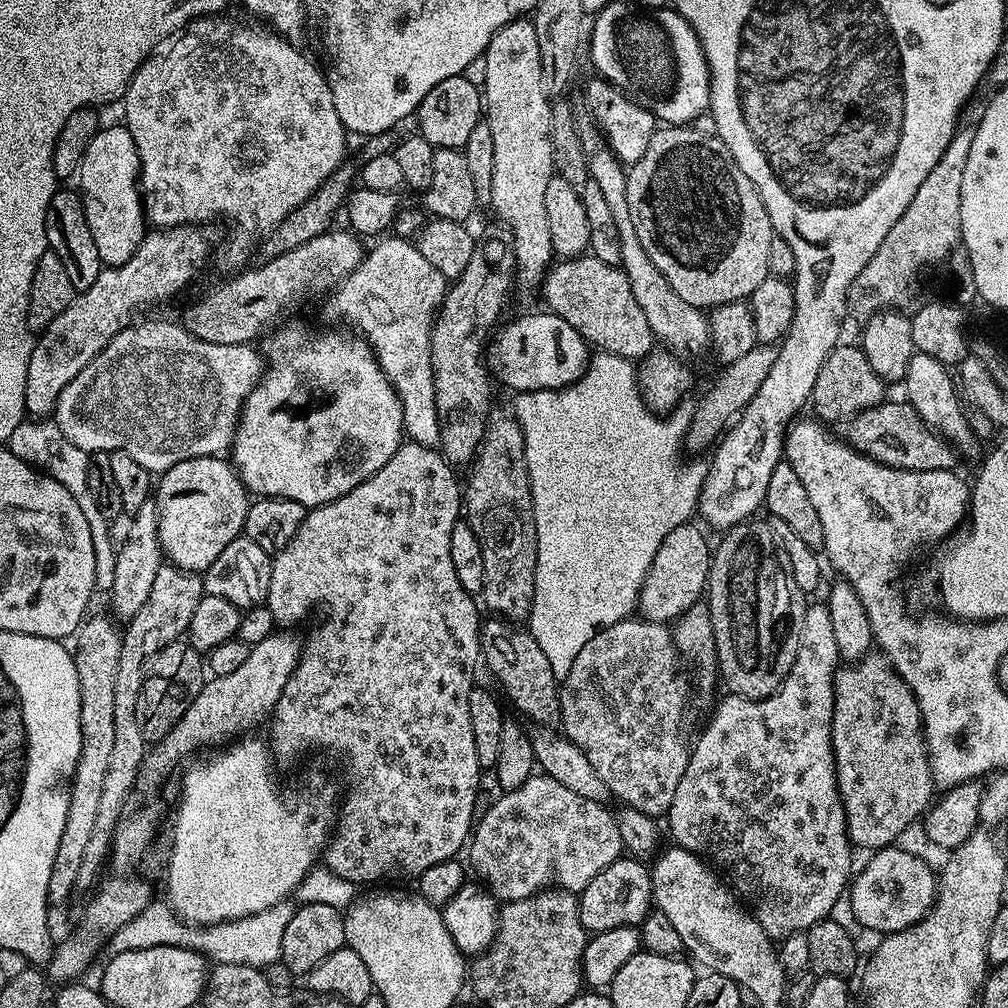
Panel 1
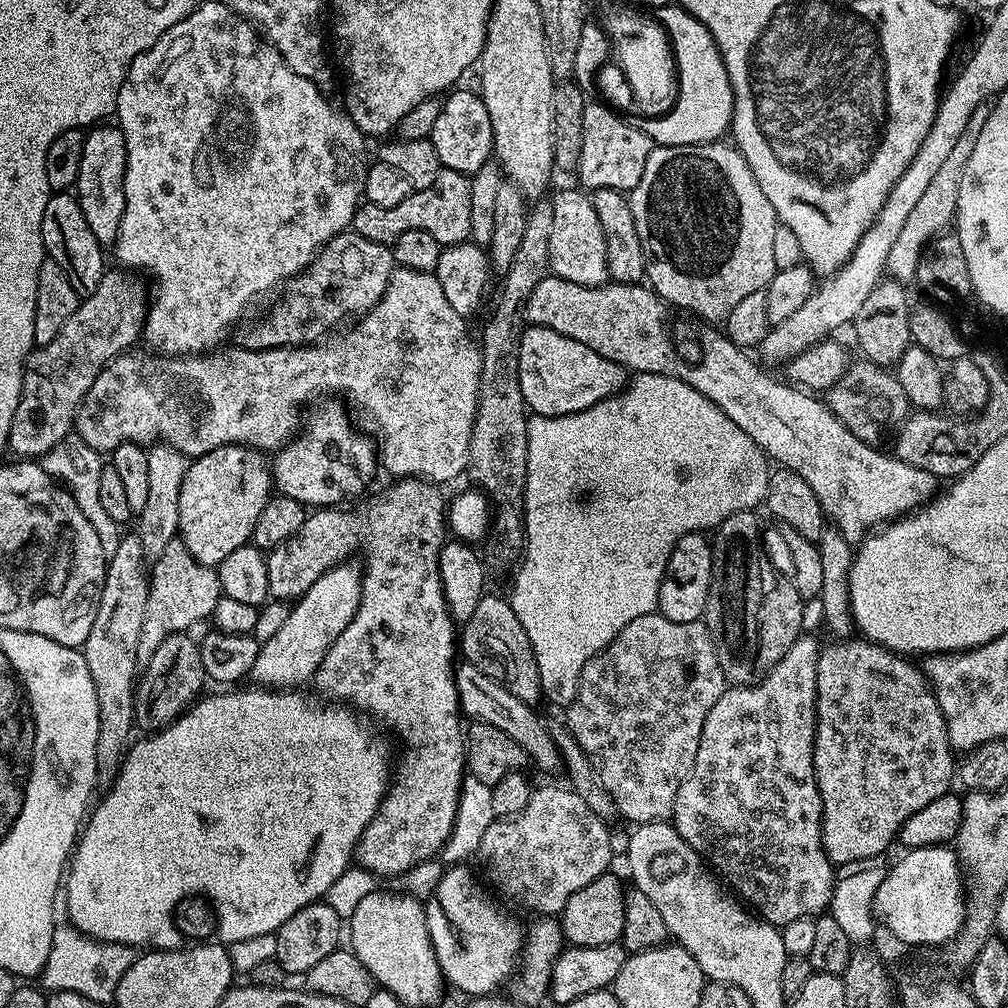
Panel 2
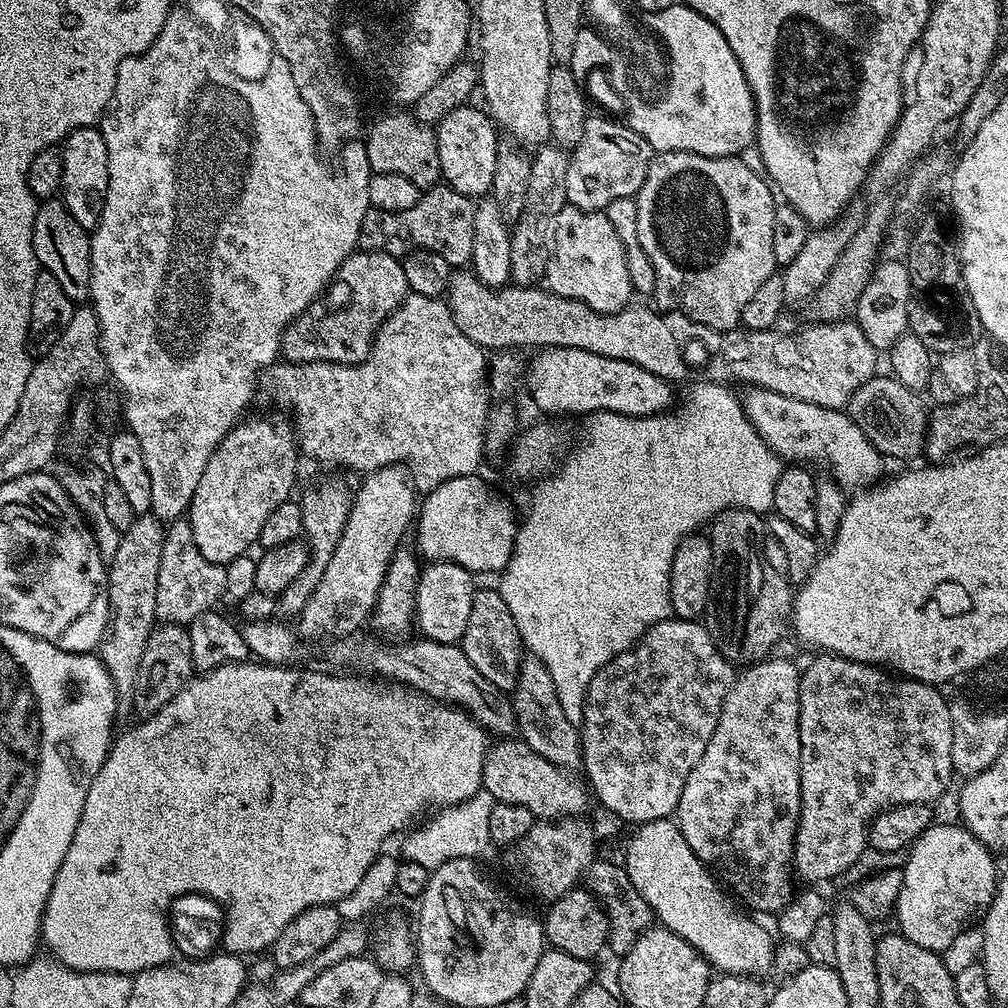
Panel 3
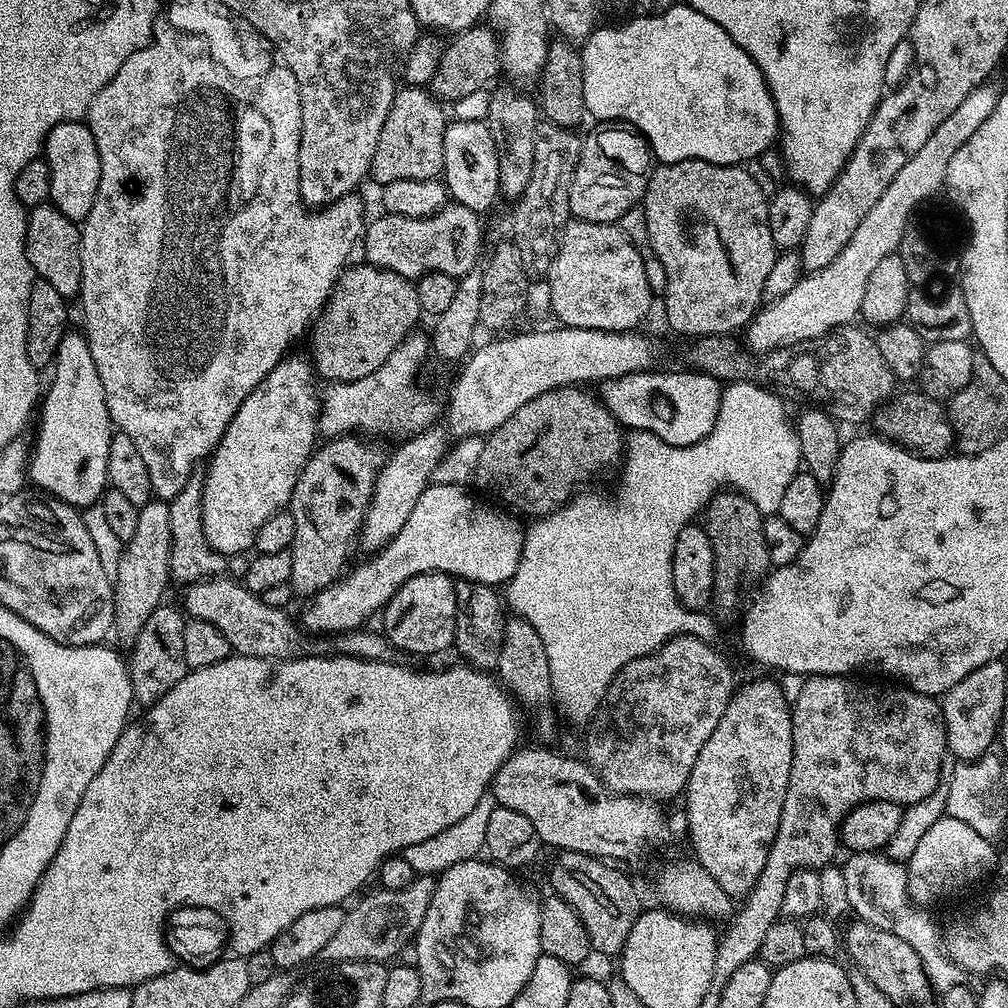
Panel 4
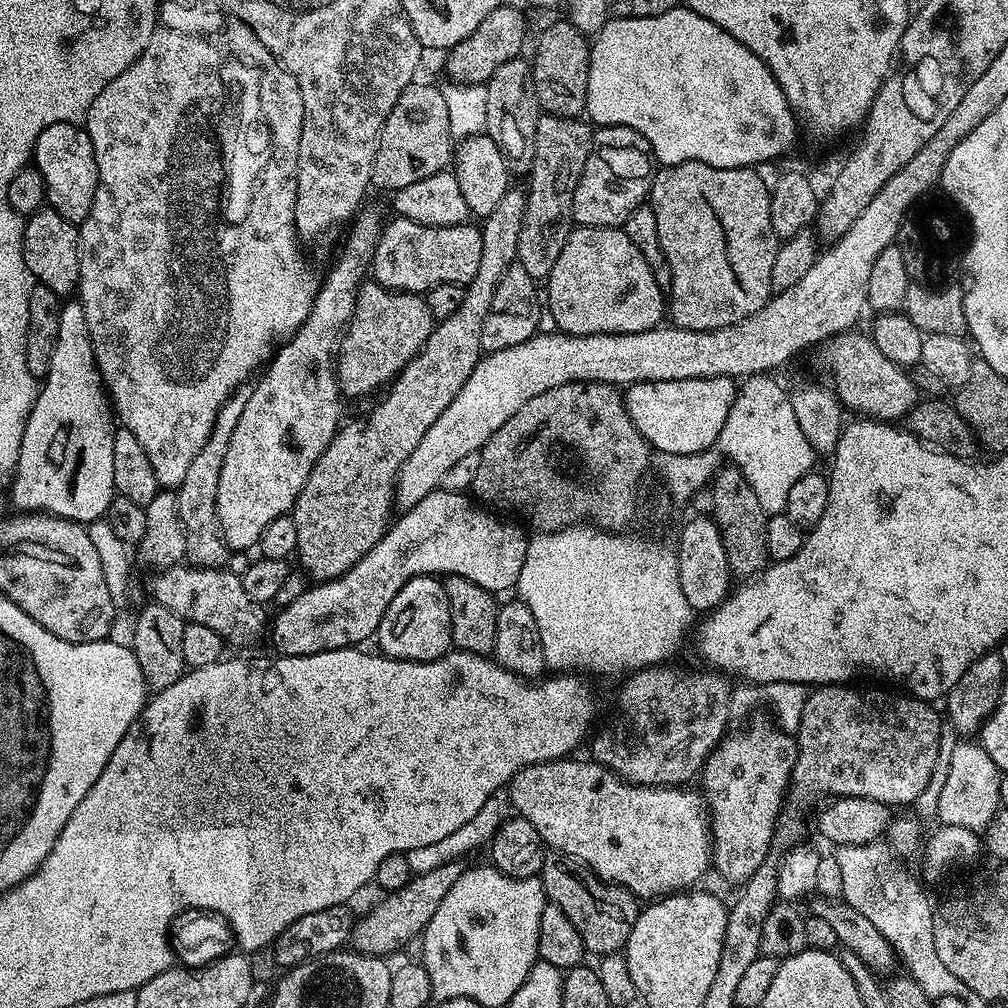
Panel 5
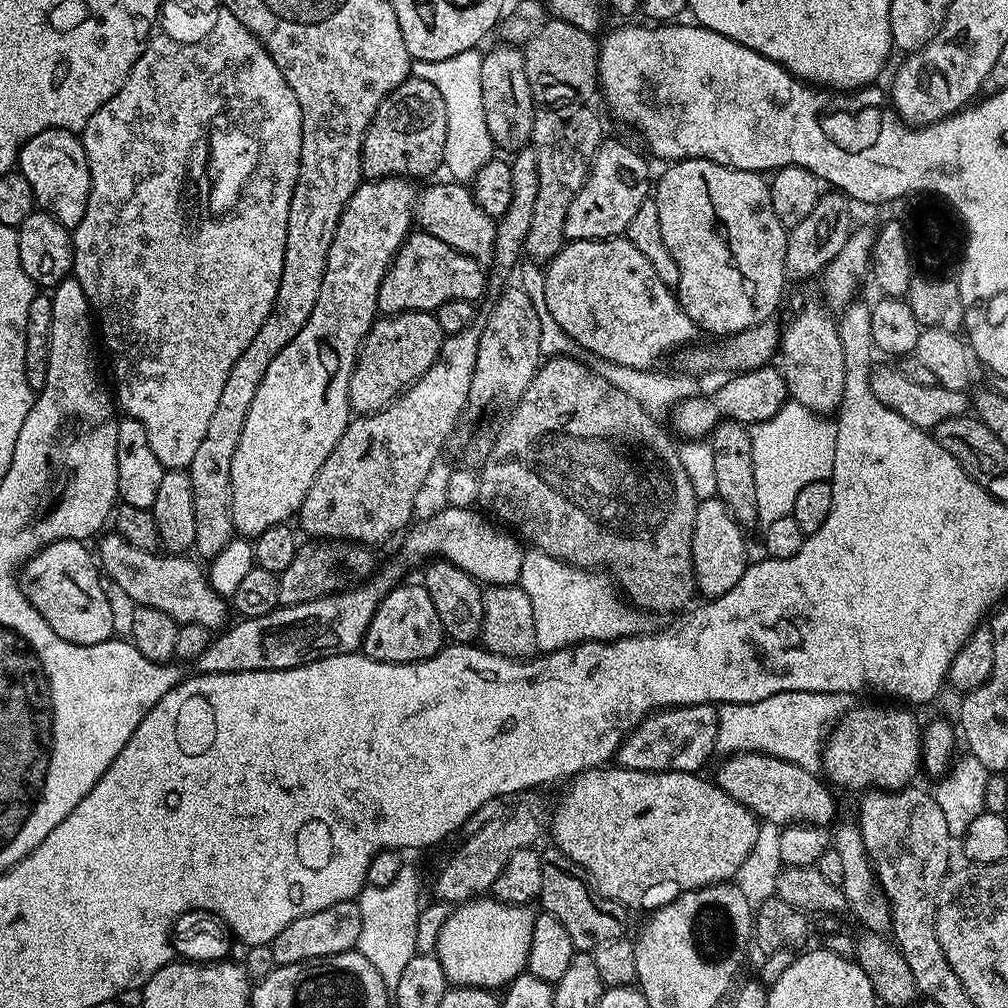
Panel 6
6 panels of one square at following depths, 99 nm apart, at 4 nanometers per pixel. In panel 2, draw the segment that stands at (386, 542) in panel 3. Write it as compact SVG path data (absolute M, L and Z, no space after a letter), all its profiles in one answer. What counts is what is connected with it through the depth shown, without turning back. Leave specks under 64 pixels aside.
M341 562L326 570L326 574L322 574L322 578L318 578L318 582L289 607L286 622L278 629L278 634L273 634L260 646L258 658L254 658L251 679L269 690L296 690L307 680L309 683L318 666L322 666L326 650L334 646L338 634L346 630L360 608L363 581L361 569L357 565L355 568L352 562Z

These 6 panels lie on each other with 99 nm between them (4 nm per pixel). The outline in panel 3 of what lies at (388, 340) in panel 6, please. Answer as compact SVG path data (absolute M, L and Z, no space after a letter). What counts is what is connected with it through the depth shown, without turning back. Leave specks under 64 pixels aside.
M357 250L342 262L342 266L332 277L332 283L316 297L311 306L301 316L296 316L280 339L280 356L289 364L360 364L372 352L372 340L384 320L409 295L406 274L397 257L385 252Z

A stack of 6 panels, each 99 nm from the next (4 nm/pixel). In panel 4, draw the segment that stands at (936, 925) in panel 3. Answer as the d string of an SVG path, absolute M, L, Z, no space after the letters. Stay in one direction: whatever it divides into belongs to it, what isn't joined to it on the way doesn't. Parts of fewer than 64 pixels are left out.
M945 814L940 820L933 823L926 831L914 854L906 863L908 870L908 893L918 905L929 906L936 904L943 896L952 896L971 884L976 884L996 864L996 848L991 839L983 837L980 831L971 828L970 824L959 821L958 818Z

